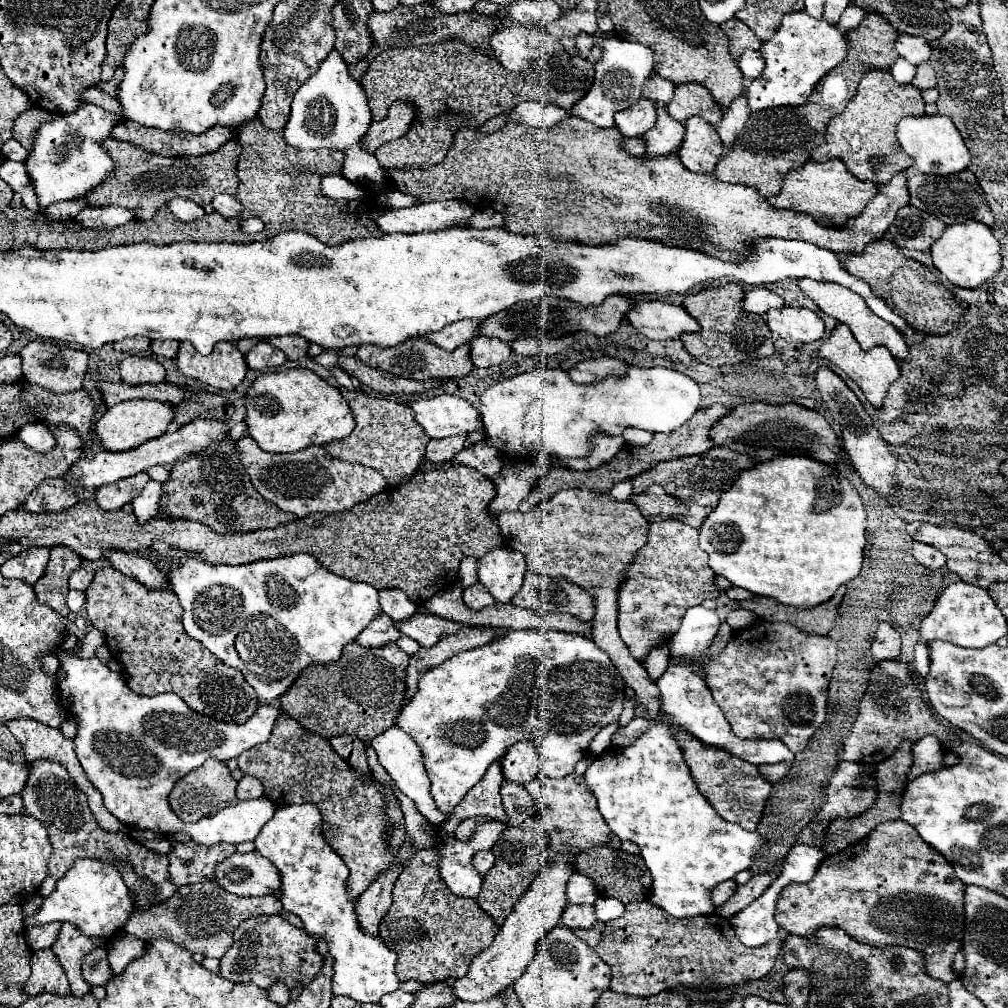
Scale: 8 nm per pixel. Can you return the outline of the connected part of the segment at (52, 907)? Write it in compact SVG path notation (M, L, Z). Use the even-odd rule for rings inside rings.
M78 859L66 871L66 875L58 879L54 891L48 897L44 897L42 907L38 907L34 915L24 917L24 923L26 927L34 927L60 921L76 925L88 937L112 937L118 929L126 925L132 913L134 905L128 895L128 887L116 867L104 861Z

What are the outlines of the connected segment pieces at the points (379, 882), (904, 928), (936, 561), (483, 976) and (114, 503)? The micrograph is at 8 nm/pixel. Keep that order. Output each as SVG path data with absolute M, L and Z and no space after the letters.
M394 861L392 867L378 875L378 879L356 901L360 929L364 929L364 933L370 933L370 937L378 935L378 923L392 905L392 887L400 873L402 865L400 861Z
M906 821L880 823L856 845L828 855L808 883L782 889L774 919L790 935L814 939L822 927L838 927L868 945L902 945L924 955L926 973L952 981L954 953L962 947L964 883L954 877L952 865L930 849Z
M916 541L912 545L912 555L914 555L914 559L918 563L922 563L928 569L934 569L936 571L936 569L944 567L944 555L938 549L934 549L932 545L922 545L922 543Z
M558 857L540 871L540 875L532 881L530 889L514 905L514 911L500 927L492 945L488 949L484 949L480 955L476 955L474 961L470 961L466 977L456 979L452 989L458 999L484 1001L484 999L494 997L494 995L502 993L504 989L508 989L516 981L516 977L520 977L524 973L526 965L530 963L530 959L536 953L536 945L538 945L540 937L560 923L562 911L566 907L566 881L572 875L572 871L574 871L574 867L566 865L566 861L562 861Z
M138 473L134 477L122 479L122 481L102 485L102 489L96 491L96 503L106 511L122 509L126 503L132 503L142 493L148 479L150 479L148 473Z

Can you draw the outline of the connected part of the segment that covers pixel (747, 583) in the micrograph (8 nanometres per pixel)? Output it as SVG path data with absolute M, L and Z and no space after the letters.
M794 455L794 457L774 457L770 461L758 463L752 469L744 469L740 473L740 477L734 481L734 485L720 497L718 507L706 517L706 521L700 527L700 547L708 553L708 565L712 567L714 573L724 575L732 585L748 589L754 595L766 595L766 597L774 597L780 603L786 605L794 605L794 607L816 607L824 601L828 601L836 589L852 579L858 577L860 569L862 569L862 559L864 559L864 547L866 547L866 511L862 505L862 499L858 495L858 491L854 489L854 485L848 481L848 477L844 477L836 465L830 463L820 463L814 461L812 457L802 457L802 455Z

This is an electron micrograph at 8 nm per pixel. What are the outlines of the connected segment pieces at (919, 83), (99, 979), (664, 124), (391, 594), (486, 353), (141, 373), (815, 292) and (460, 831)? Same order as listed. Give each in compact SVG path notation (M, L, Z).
M922 63L916 67L916 75L914 75L914 81L912 85L916 89L930 89L930 87L936 87L936 73L932 69L930 63Z
M98 947L94 949L92 953L88 953L82 961L82 975L84 975L84 981L92 987L96 985L108 985L110 979L114 977L110 965L108 965L108 953L104 947Z
M664 107L656 109L658 121L642 138L646 144L646 155L668 155L674 153L684 137L684 125L674 121Z
M382 589L380 607L382 613L386 613L392 619L408 619L416 611L416 605L410 603L406 593L402 593L400 589Z
M474 337L470 341L470 359L474 367L492 367L508 359L512 353L510 345L492 337Z
M126 357L120 363L120 375L122 381L128 385L140 385L140 383L162 383L166 377L166 369L162 363L150 357Z
M800 279L800 289L804 291L804 295L808 295L826 315L838 319L840 323L848 325L850 331L854 333L854 337L858 339L858 343L862 345L862 349L870 349L876 345L884 345L890 349L890 353L898 359L898 361L906 361L908 359L908 345L902 337L902 333L898 333L898 329L894 329L894 325L890 325L888 321L878 319L874 313L870 313L866 301L862 301L862 297L858 297L858 293L838 285L838 283L818 283L812 279Z
M470 817L470 819L462 821L462 823L456 827L454 835L456 835L458 839L468 839L468 837L476 831L476 827L478 827L480 823L488 823L488 821L492 821L492 819L490 819L490 817Z

